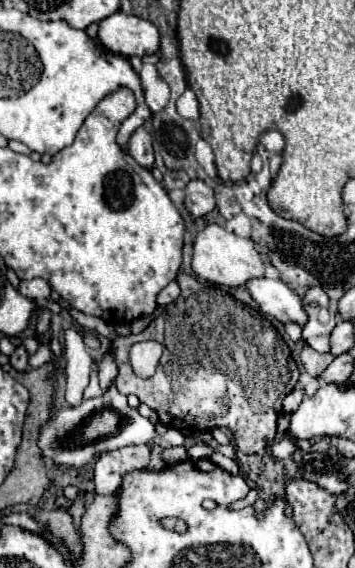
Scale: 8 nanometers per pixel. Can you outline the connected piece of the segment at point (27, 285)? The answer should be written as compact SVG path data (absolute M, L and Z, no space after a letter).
M33 278L33 280L21 280L17 286L19 294L23 294L25 298L35 300L37 304L45 304L45 300L51 294L51 286L43 280L43 278Z

